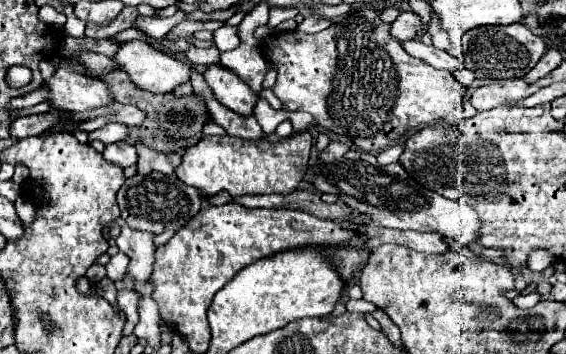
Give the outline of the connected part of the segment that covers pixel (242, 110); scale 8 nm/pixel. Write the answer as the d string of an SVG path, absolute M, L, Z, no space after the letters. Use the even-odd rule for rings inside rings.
M209 64L203 76L211 86L211 90L215 92L215 98L223 106L243 116L253 112L253 106L259 100L259 96L233 70L227 70L219 64Z

